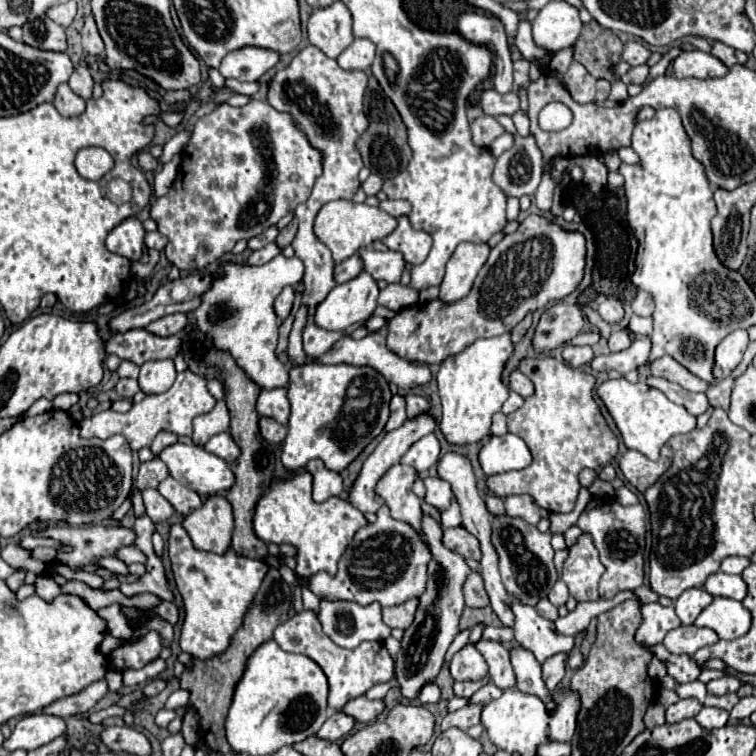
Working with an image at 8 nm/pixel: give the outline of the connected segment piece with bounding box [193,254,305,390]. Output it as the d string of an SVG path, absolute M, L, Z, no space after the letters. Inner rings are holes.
M275 256L263 266L249 266L249 262L221 262L213 272L213 286L201 294L201 304L195 312L195 326L217 350L231 352L245 374L261 388L281 388L289 382L287 368L275 356L279 326L273 302L285 286L295 286L303 278L303 262L293 256Z

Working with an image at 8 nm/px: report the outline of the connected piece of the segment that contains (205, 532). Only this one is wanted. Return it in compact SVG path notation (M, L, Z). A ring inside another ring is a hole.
M223 494L209 496L201 508L193 510L193 514L183 520L183 528L189 532L195 548L217 554L227 552L233 532L233 510L229 500Z

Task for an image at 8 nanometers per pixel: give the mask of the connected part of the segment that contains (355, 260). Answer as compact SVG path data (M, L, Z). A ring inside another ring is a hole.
M353 254L351 258L347 258L335 266L335 282L345 284L345 282L353 280L357 274L361 274L361 270L363 270L363 262L357 254Z

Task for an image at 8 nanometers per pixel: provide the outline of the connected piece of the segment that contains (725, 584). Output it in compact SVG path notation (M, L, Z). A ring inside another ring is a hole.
M715 572L707 578L703 588L711 596L725 596L733 600L743 600L747 596L747 584L741 576L731 576L725 572Z

